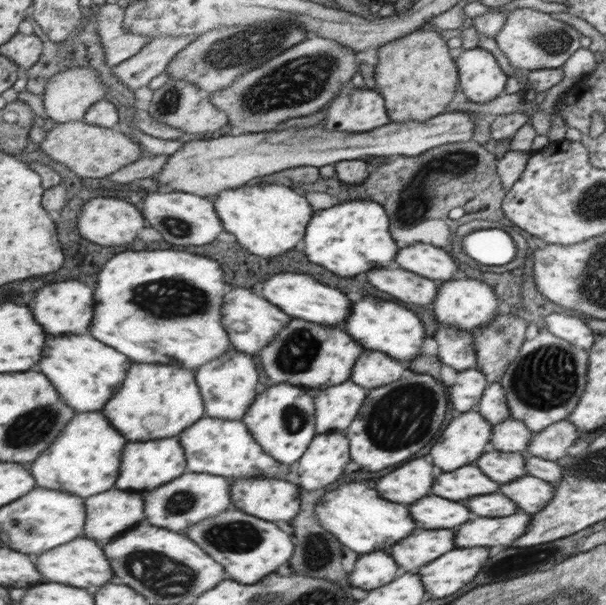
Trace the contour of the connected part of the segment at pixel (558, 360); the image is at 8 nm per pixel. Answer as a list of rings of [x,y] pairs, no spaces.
[[[545,330],[542,332],[546,332],[546,334],[538,334],[538,336],[532,338],[532,340],[527,340],[524,342],[523,348],[519,349],[517,359],[513,359],[511,364],[508,365],[508,369],[504,371],[504,375],[499,381],[505,392],[509,416],[512,419],[520,419],[520,422],[526,424],[526,426],[528,426],[528,430],[530,430],[532,433],[540,432],[541,430],[544,430],[548,426],[552,425],[554,422],[564,421],[568,417],[566,412],[572,412],[575,409],[575,406],[577,405],[576,402],[578,402],[578,398],[580,398],[581,394],[583,394],[583,390],[585,389],[587,382],[587,365],[589,356],[587,351],[582,350],[579,347],[572,346],[571,343],[565,342],[562,339],[556,339],[554,336],[552,336],[552,334],[548,334],[548,332]]]

